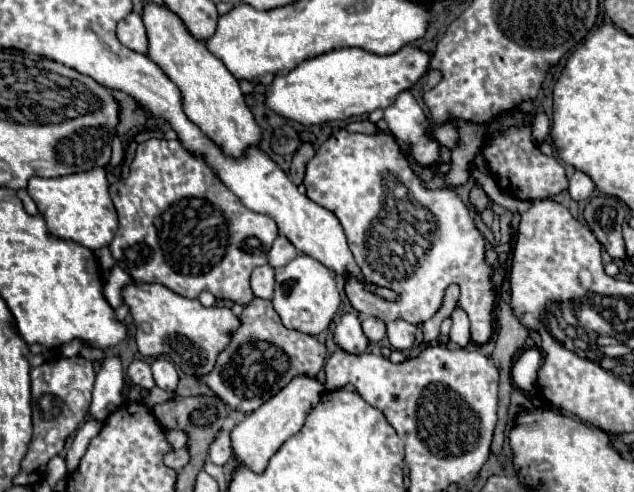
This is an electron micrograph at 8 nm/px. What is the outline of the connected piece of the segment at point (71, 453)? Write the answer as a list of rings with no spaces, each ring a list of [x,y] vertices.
[[[87,419],[83,423],[83,427],[77,431],[77,435],[75,435],[75,439],[73,439],[73,443],[71,443],[69,451],[67,451],[67,467],[69,467],[69,471],[73,471],[77,467],[79,459],[83,457],[87,445],[89,445],[89,441],[101,431],[101,427],[103,427],[103,423],[99,423],[97,419]]]

